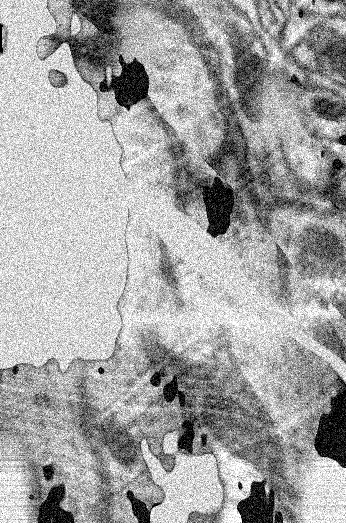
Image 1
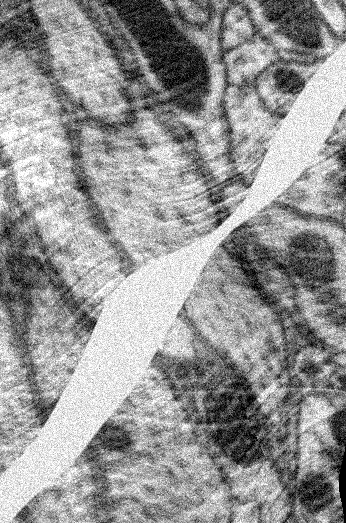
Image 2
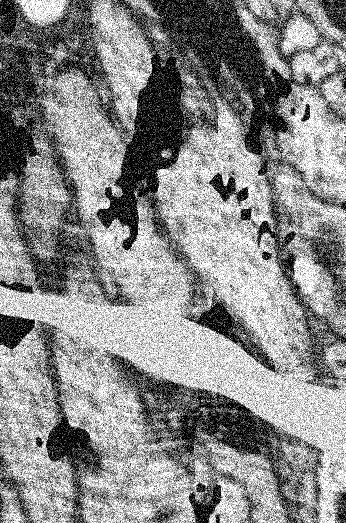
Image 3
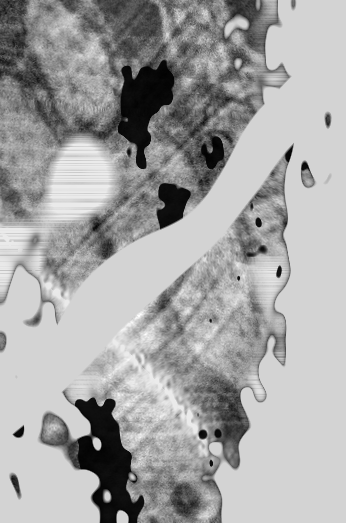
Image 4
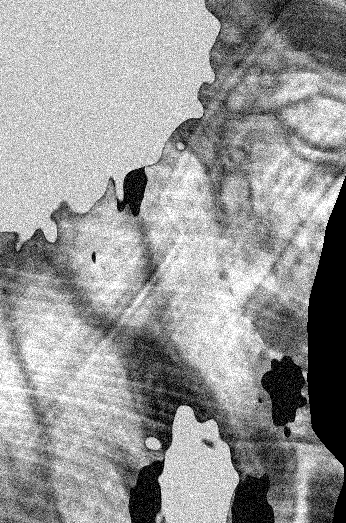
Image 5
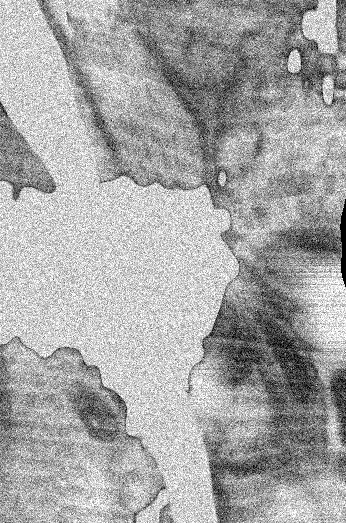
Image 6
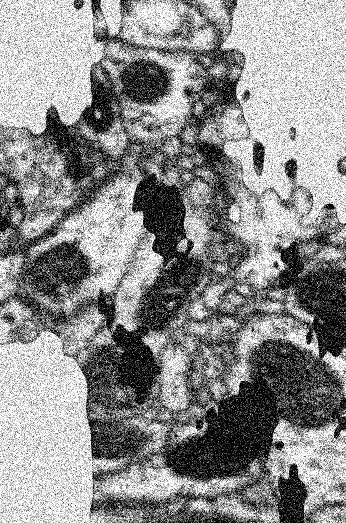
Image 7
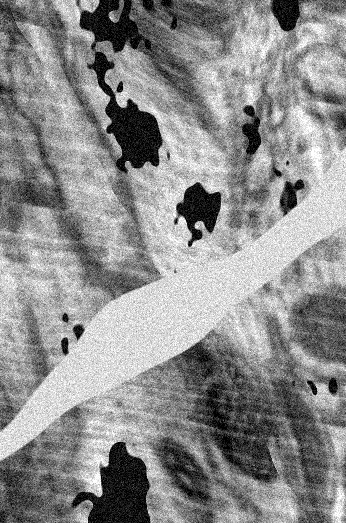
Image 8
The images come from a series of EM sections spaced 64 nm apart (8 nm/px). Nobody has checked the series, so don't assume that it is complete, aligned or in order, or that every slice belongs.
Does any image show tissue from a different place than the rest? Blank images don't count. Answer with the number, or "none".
7

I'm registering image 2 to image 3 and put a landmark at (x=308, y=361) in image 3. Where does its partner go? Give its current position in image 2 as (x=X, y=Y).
(x=277, y=370)

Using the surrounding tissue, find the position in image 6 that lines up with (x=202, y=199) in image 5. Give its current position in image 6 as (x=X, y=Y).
(x=196, y=165)

